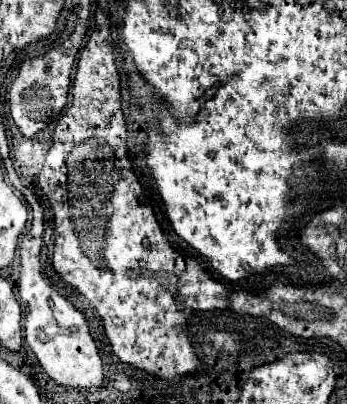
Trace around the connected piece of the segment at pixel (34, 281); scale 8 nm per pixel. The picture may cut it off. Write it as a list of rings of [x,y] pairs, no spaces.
[[[32,218],[32,226],[28,234],[20,242],[20,280],[18,280],[18,296],[22,306],[22,326],[24,336],[32,352],[36,354],[44,372],[60,386],[68,388],[92,388],[102,386],[104,372],[102,360],[98,356],[98,348],[94,338],[90,336],[88,322],[82,312],[76,310],[64,296],[56,290],[52,292],[48,280],[42,274],[40,266],[40,244],[44,233],[44,220]]]

